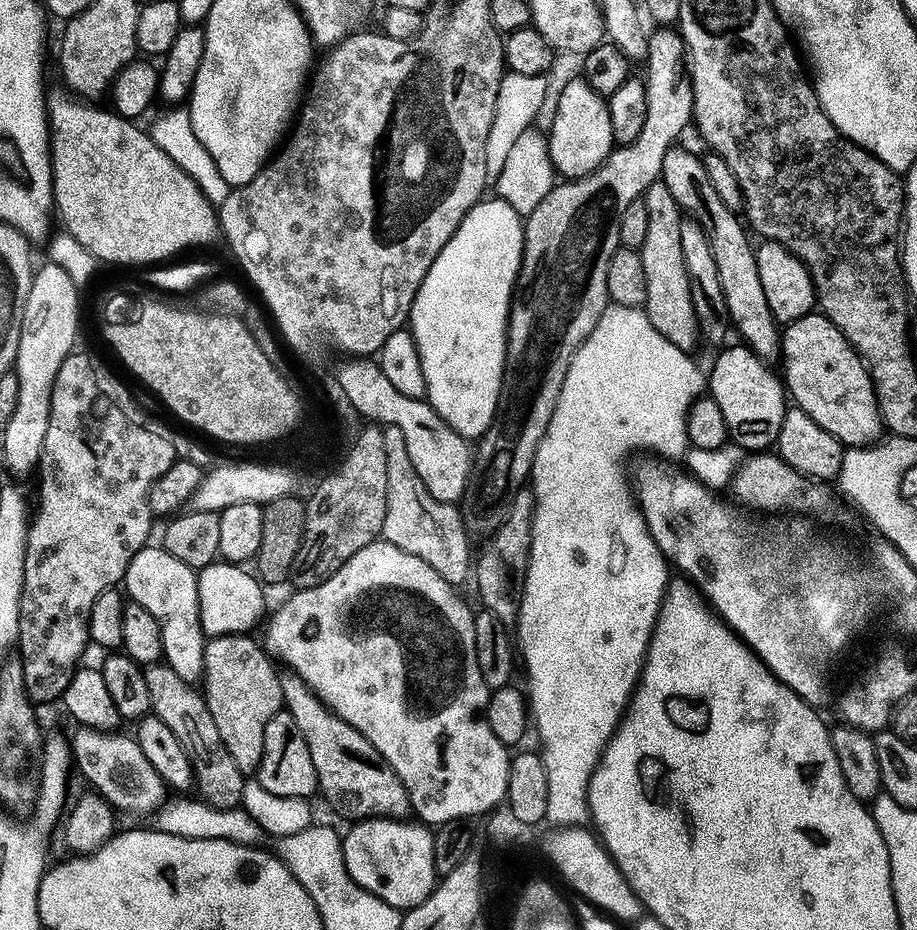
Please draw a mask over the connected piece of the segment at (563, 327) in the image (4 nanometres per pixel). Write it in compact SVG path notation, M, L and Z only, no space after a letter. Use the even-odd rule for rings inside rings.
M656 26L647 33L647 57L648 76L646 75L646 126L642 126L642 134L638 134L638 138L629 144L622 144L613 147L612 153L599 164L588 176L578 177L576 179L565 179L563 182L557 183L549 193L540 201L532 213L530 213L523 221L524 228L524 253L521 255L520 272L517 274L515 292L512 293L511 308L508 312L507 324L507 344L505 346L505 364L504 378L501 382L500 397L497 400L497 410L493 416L493 421L485 430L484 435L478 440L474 448L474 459L472 461L472 476L468 480L468 491L466 493L466 501L468 500L469 512L466 512L466 528L469 533L484 532L483 534L491 534L495 532L496 527L500 525L502 519L501 509L492 508L492 504L496 504L500 499L507 497L510 490L525 487L526 481L532 475L532 463L534 462L534 454L538 450L538 446L542 442L542 438L548 429L550 418L556 409L556 403L560 397L562 390L562 382L568 373L570 362L574 358L576 351L584 344L584 339L594 330L594 326L598 326L598 322L602 318L602 314L610 306L609 296L607 292L607 267L610 264L611 256L616 253L616 249L621 247L620 227L624 224L624 215L628 212L628 207L632 203L641 199L642 193L649 188L651 184L657 183L661 179L663 170L663 158L667 152L677 143L676 140L684 132L684 127L693 123L692 118L692 82L686 75L686 45L683 36L672 26Z

